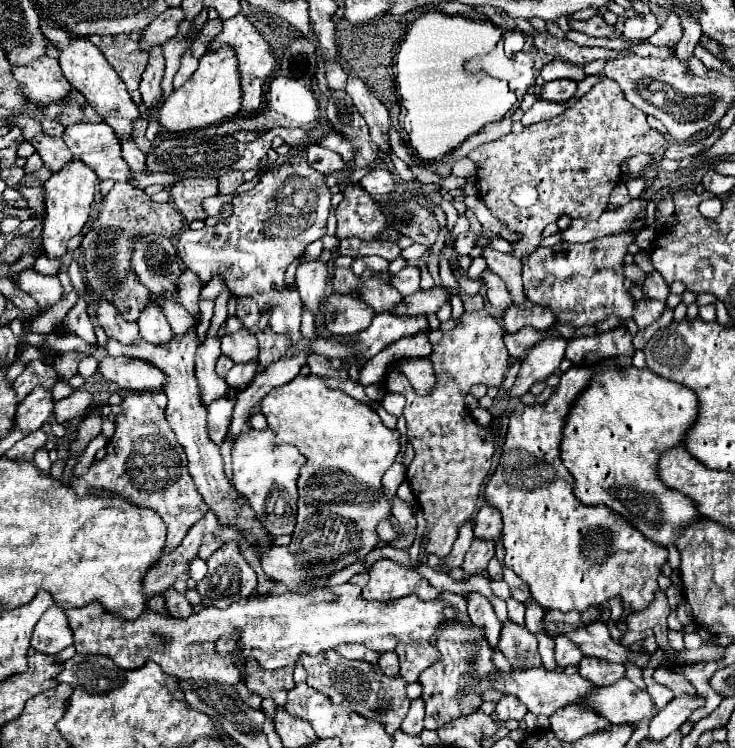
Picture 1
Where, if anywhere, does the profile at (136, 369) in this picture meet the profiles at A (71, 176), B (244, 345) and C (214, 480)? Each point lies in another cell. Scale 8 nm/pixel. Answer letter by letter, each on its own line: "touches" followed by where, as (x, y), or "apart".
A: apart
B: apart
C: touches (147, 362)

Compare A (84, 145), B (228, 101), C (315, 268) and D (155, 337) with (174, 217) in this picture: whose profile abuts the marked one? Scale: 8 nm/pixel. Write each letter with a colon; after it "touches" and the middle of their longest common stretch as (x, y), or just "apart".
A: touches (123, 181)
B: apart
C: apart
D: touches (142, 310)

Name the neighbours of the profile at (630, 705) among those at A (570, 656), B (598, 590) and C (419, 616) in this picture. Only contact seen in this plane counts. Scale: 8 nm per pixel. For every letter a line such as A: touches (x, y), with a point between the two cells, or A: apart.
A: apart
B: apart
C: apart

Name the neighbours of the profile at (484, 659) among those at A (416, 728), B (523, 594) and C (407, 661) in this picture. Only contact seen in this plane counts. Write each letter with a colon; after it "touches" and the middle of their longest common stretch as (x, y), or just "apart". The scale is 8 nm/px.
A: touches (425, 711)
B: apart
C: touches (433, 663)

